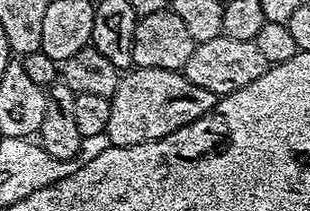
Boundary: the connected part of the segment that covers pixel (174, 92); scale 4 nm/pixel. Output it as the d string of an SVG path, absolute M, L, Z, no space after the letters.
M131 67L119 79L116 94L112 94L109 98L112 110L108 117L106 137L115 148L140 146L140 142L152 142L156 138L164 138L172 134L172 130L180 130L180 126L188 126L188 122L196 122L196 118L204 118L204 114L215 108L220 99L212 90L204 90L204 86L196 86L196 82L189 80L181 70L173 72L135 67Z

